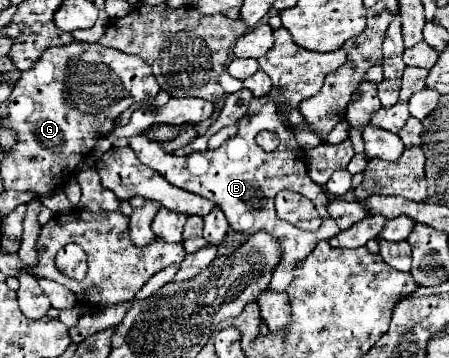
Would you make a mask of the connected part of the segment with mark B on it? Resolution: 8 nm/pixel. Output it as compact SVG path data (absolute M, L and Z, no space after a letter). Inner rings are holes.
M259 97L251 101L251 109L247 115L239 121L239 131L235 137L225 141L215 151L203 151L203 153L191 153L187 157L177 157L163 153L161 145L155 141L149 141L145 135L137 135L129 139L129 147L135 151L141 163L155 169L159 175L163 175L171 185L181 187L185 191L197 193L201 197L207 197L219 205L219 209L225 213L229 225L245 235L253 235L257 231L265 231L277 239L281 247L281 259L277 267L271 273L271 291L287 291L287 287L293 283L293 271L299 261L303 261L319 241L331 239L339 233L339 227L335 225L335 219L327 213L329 197L323 191L321 185L311 181L308 173L307 156L295 141L282 142L273 153L265 153L255 143L255 135L263 129L281 133L283 123L277 117L275 105L271 105L271 99ZM283 189L303 193L307 199L311 199L319 211L319 217L323 217L323 225L317 231L303 231L295 225L289 225L287 221L281 221L275 213L275 195Z

